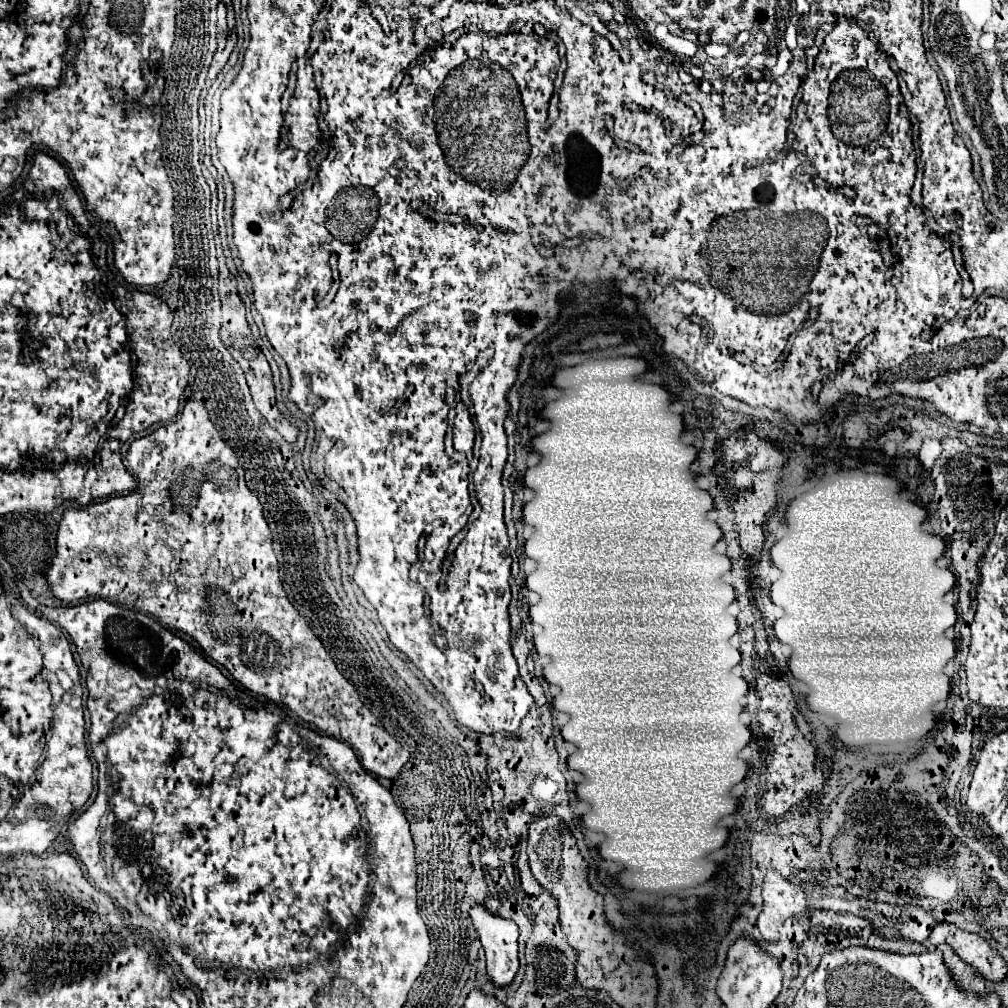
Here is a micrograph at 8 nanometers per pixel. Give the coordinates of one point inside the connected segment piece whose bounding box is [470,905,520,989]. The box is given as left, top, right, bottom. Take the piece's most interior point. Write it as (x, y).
(499, 937)

